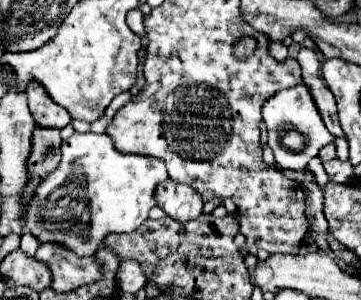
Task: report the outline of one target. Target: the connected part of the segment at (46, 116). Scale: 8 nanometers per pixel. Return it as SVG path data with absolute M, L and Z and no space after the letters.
M28 83L26 93L28 93L30 113L34 115L36 125L62 129L72 121L68 111L64 111L64 107L60 107L58 103L52 103L48 99L48 93L44 91L44 87L40 87L38 83Z

